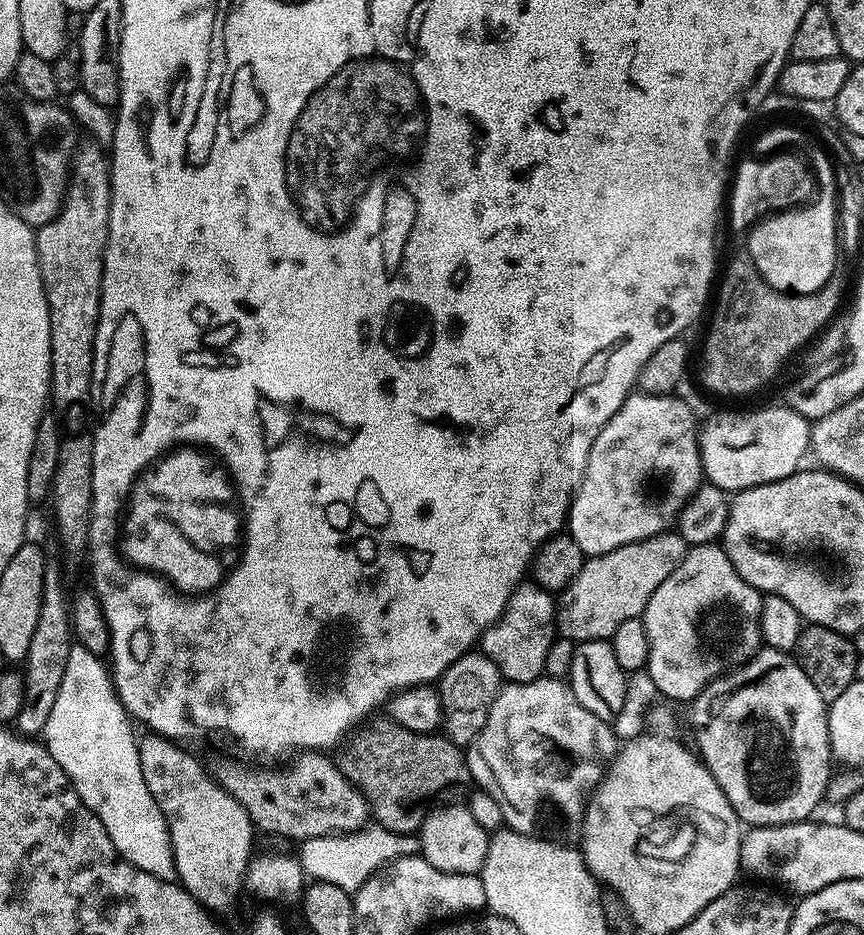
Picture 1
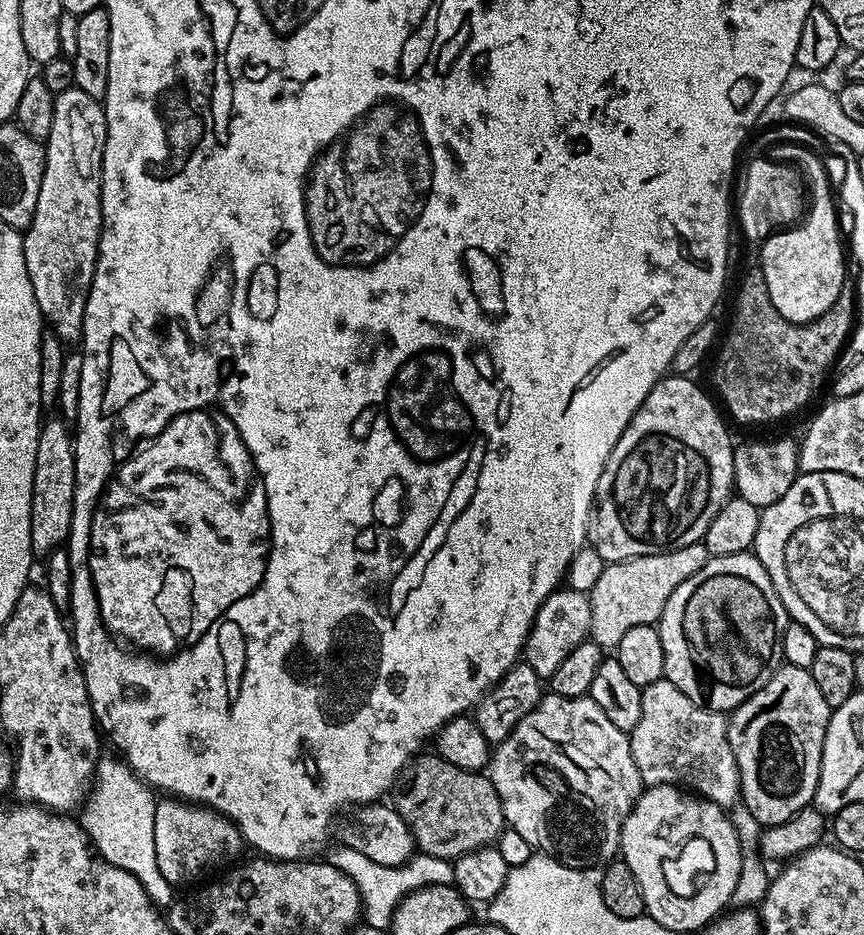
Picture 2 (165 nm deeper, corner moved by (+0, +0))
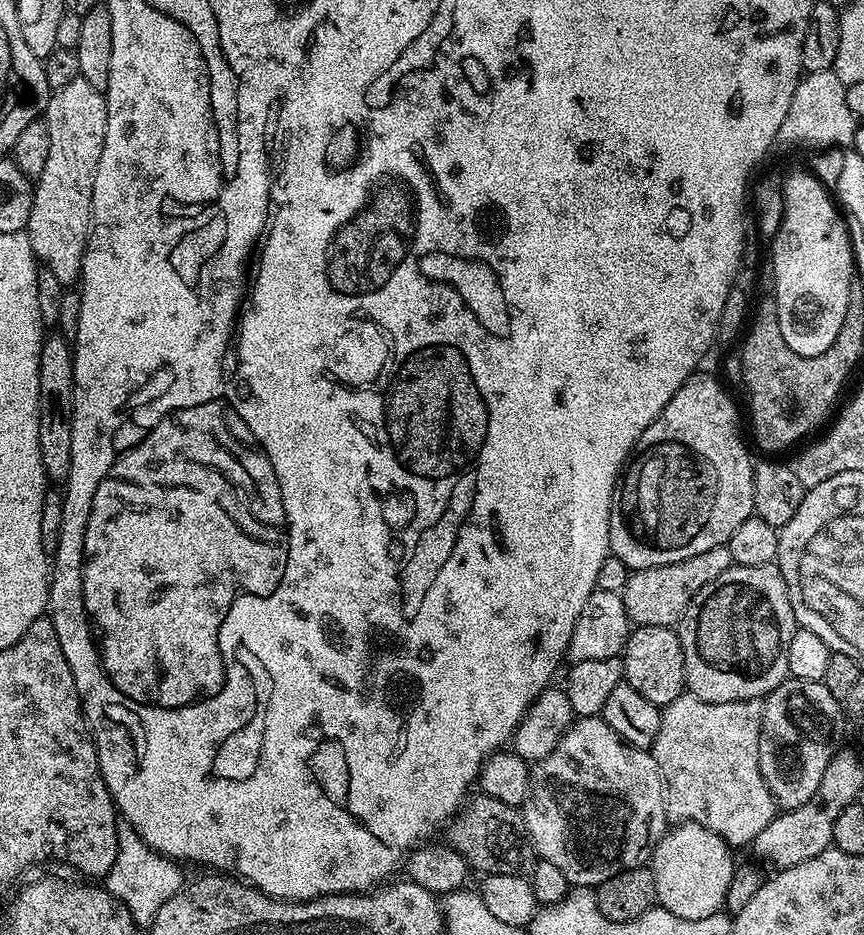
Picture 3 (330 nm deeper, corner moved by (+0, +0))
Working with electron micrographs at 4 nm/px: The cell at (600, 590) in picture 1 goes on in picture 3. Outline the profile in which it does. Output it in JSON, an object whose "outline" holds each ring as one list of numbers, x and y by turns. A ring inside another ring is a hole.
{"outline":[[725,546,706,550,706,554,694,554,694,558,686,558,677,564,654,566,633,571,628,577,622,593,624,605,628,611,628,619,633,625,639,626,666,626,667,628,679,625,686,606,690,606,690,598,702,590,718,574,732,567,733,560,730,550]]}

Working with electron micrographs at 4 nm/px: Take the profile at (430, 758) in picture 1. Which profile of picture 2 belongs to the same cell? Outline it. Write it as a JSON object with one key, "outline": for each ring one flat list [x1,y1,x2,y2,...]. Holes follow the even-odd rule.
{"outline":[[435,754,424,755,417,755,404,769,394,792,396,813,406,822,417,849,423,855,454,862,459,856,495,845,506,825,490,777,483,771,462,770]]}

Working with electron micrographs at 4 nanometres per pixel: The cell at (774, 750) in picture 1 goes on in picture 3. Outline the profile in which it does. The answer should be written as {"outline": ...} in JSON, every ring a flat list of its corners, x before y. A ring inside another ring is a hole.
{"outline":[[784,680,764,700,764,717,760,727,760,745,758,746,758,766,762,770,762,778,776,799,781,809,797,808,807,802,810,794,818,790,818,782,822,782,822,774,826,774,826,766,830,766,830,758,841,751,840,739,844,736,844,720,846,713,841,701,826,690,823,682,806,682,805,680]]}

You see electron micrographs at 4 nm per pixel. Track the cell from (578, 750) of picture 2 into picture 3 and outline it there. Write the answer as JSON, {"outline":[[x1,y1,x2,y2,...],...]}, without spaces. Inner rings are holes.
{"outline":[[581,716,570,725,564,737,558,742,558,746,546,758,535,761,530,768,530,795,523,805,522,815,524,828,528,831,528,839,534,849,535,855,546,862,554,862,562,874,566,874,569,885,595,886,606,882,606,878,614,878,614,874,643,868,651,861,652,850,655,848,664,833,670,827,668,814,668,802,664,790,664,779,658,770,658,762,654,762,651,751,634,748,622,740,619,734,606,723,600,716]]}

